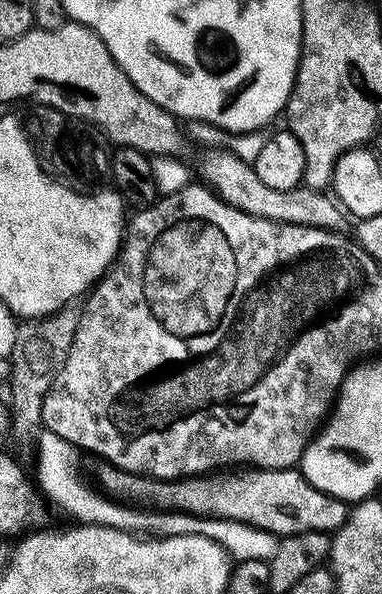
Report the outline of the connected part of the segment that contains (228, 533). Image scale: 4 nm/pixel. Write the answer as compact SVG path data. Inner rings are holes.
M42 430L35 439L37 445L36 486L50 504L62 507L78 524L94 527L114 527L130 533L148 533L153 537L162 535L202 535L219 544L234 560L269 560L275 557L278 536L259 527L252 527L230 519L207 519L199 515L185 515L181 511L142 509L125 501L118 501L102 493L94 484L89 484L81 476L81 467L77 464L78 448L63 441L55 433Z

